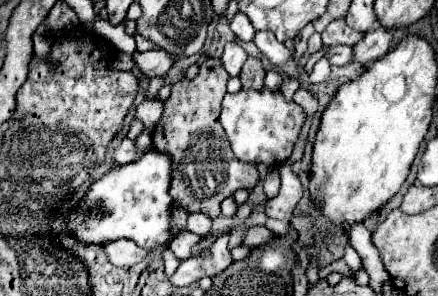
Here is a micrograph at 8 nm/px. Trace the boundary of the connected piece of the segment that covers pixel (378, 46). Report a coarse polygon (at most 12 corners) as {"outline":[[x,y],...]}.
{"outline":[[366,32],[352,48],[352,62],[368,66],[388,52],[392,34]]}

